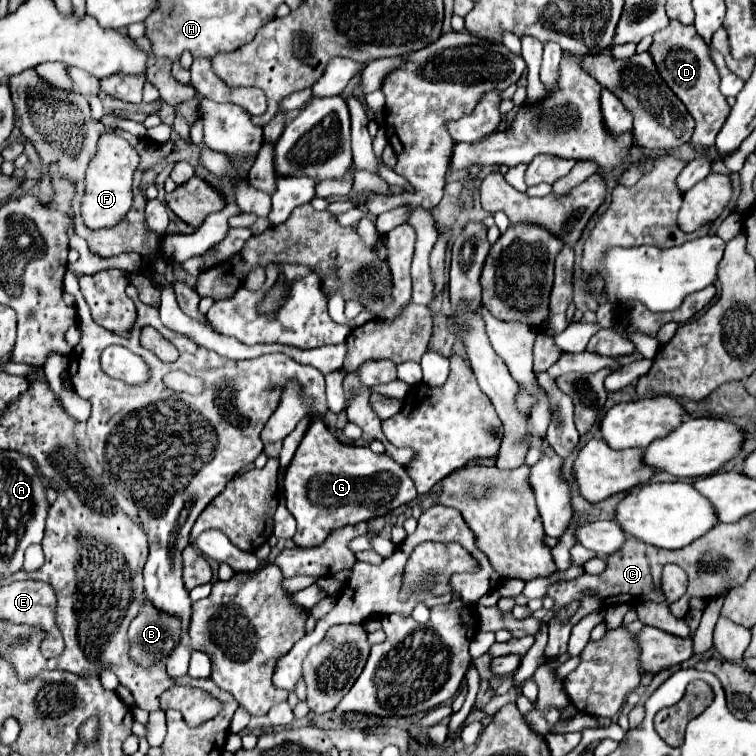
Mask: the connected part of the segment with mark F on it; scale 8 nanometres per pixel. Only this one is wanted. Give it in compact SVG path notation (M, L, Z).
M104 114L100 118L100 122L104 124L106 132L100 136L98 140L98 150L96 150L96 156L92 158L92 162L88 164L88 170L86 170L86 186L84 186L84 198L82 198L82 204L80 204L80 214L82 214L82 220L88 228L92 230L98 230L98 228L112 228L116 226L130 210L132 206L132 176L140 164L140 156L138 152L130 146L128 140L124 138L118 138L114 132L116 130L128 130L126 126L144 126L140 122L134 122L134 120L128 120L124 116L118 116L118 114Z

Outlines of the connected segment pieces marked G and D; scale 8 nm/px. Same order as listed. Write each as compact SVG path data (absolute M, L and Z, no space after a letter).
M314 418L312 426L308 428L306 436L302 438L286 474L284 474L284 494L286 494L286 508L298 522L298 530L294 534L296 546L320 546L332 530L338 530L348 524L356 524L362 520L372 520L378 516L386 516L402 504L412 502L418 492L412 478L404 472L404 466L396 464L388 454L374 454L368 446L346 446L340 444L326 424L320 418Z
M672 20L666 30L660 30L654 34L654 42L648 52L652 54L652 60L656 62L656 68L660 70L660 76L664 78L664 82L684 102L684 106L696 120L696 130L694 130L694 136L690 138L690 146L694 150L712 148L716 134L720 132L722 124L730 114L730 106L720 92L720 74L716 64L710 58L704 38L700 38L694 26L684 26Z

